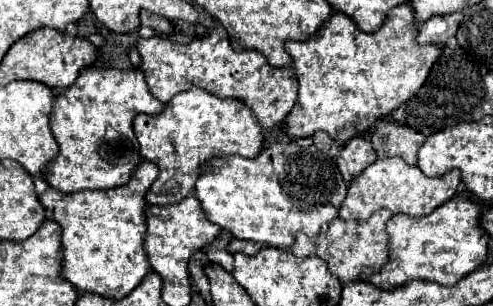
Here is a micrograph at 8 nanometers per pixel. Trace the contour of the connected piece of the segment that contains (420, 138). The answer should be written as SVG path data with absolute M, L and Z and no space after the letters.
M380 119L372 135L372 145L380 159L400 157L408 165L416 165L416 153L424 141L426 137L420 131L412 131L410 125L400 125L390 119Z

